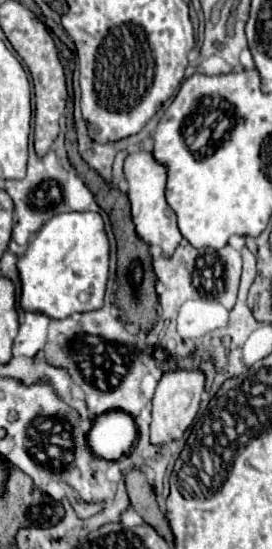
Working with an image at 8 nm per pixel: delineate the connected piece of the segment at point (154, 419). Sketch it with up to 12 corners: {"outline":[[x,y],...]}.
{"outline":[[171,371],[153,395],[151,443],[183,437],[199,411],[201,371]]}

